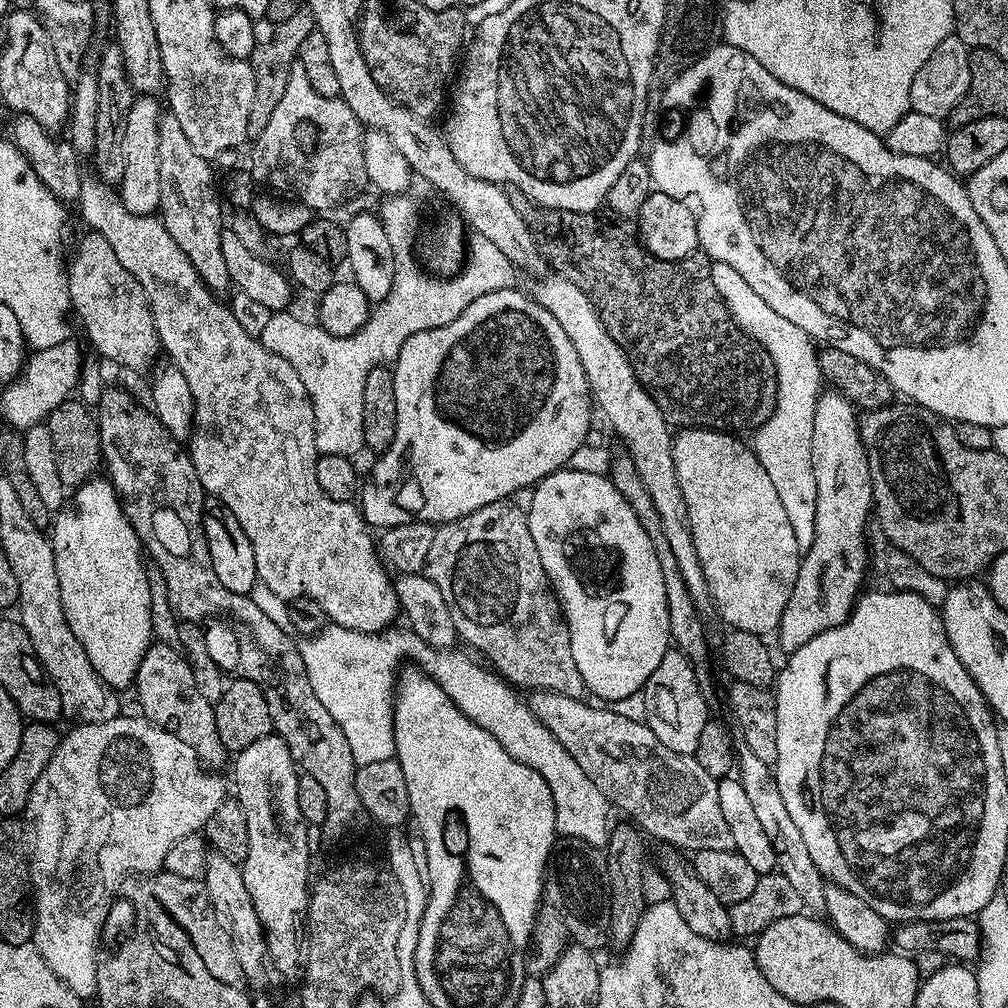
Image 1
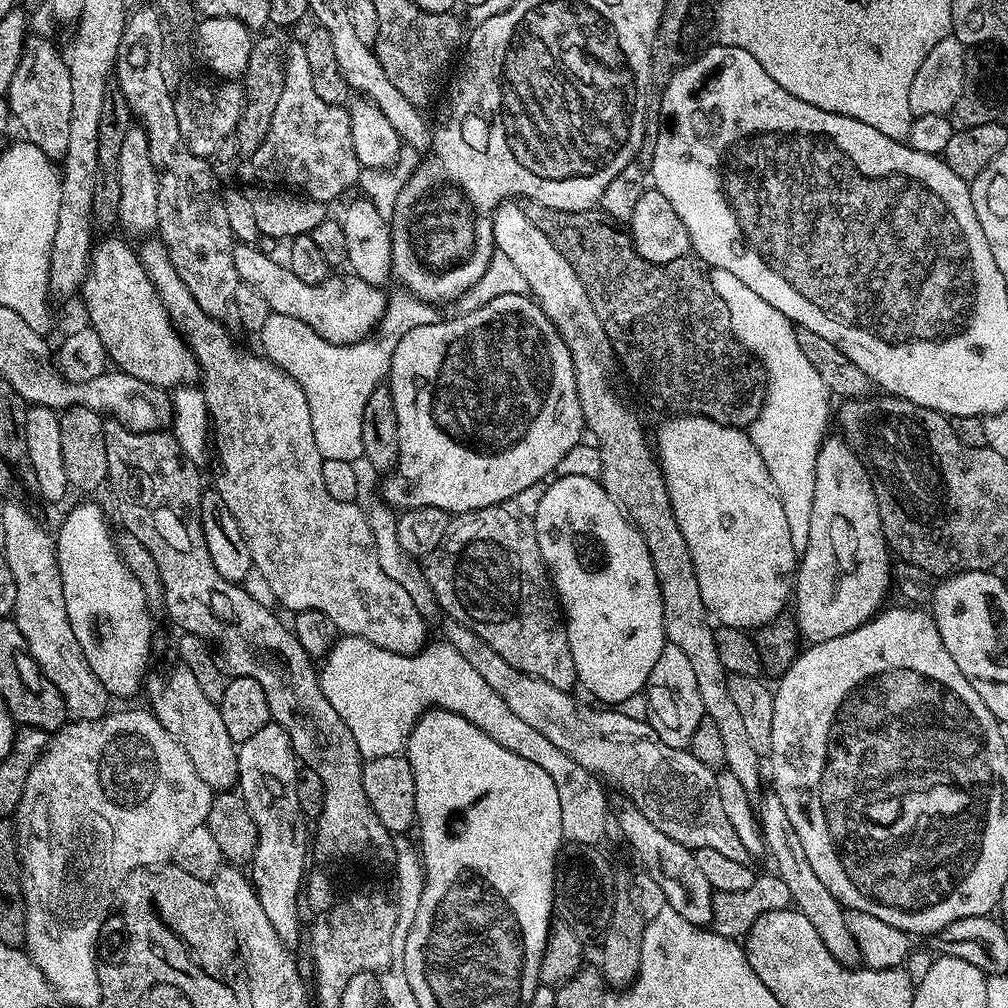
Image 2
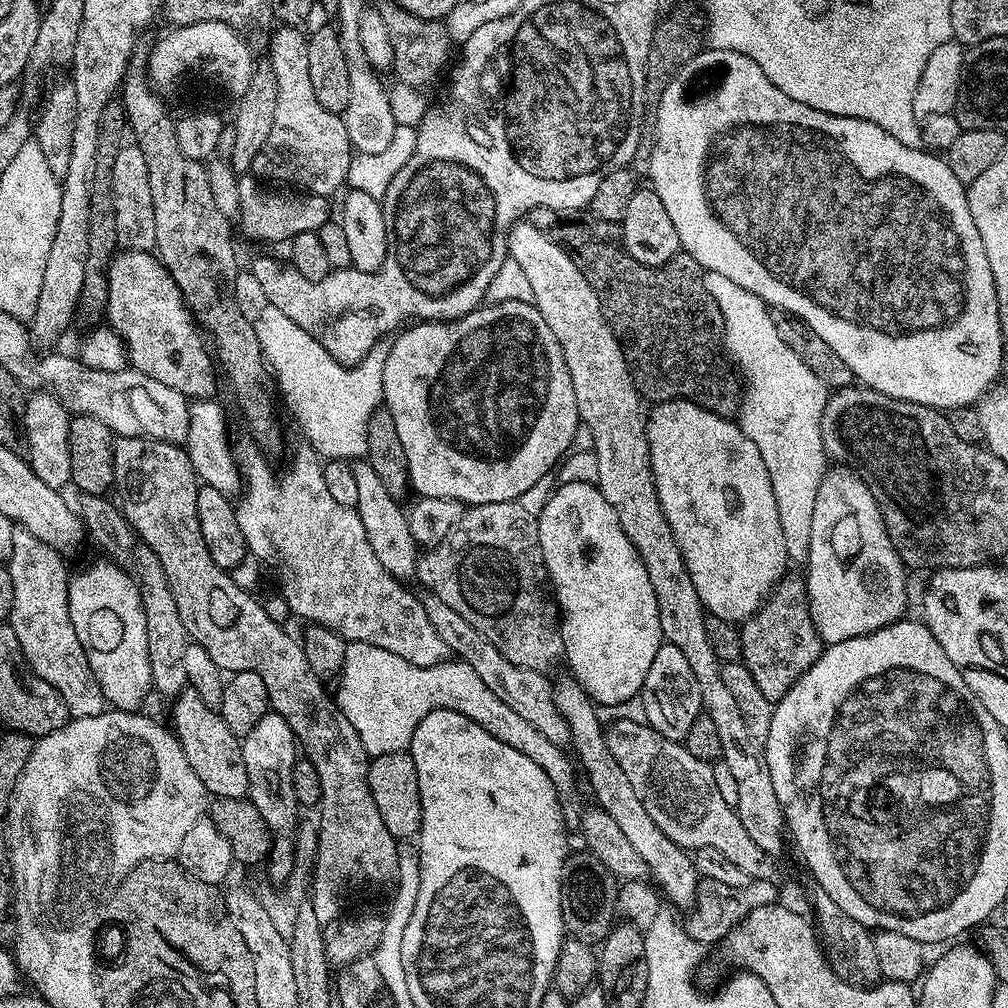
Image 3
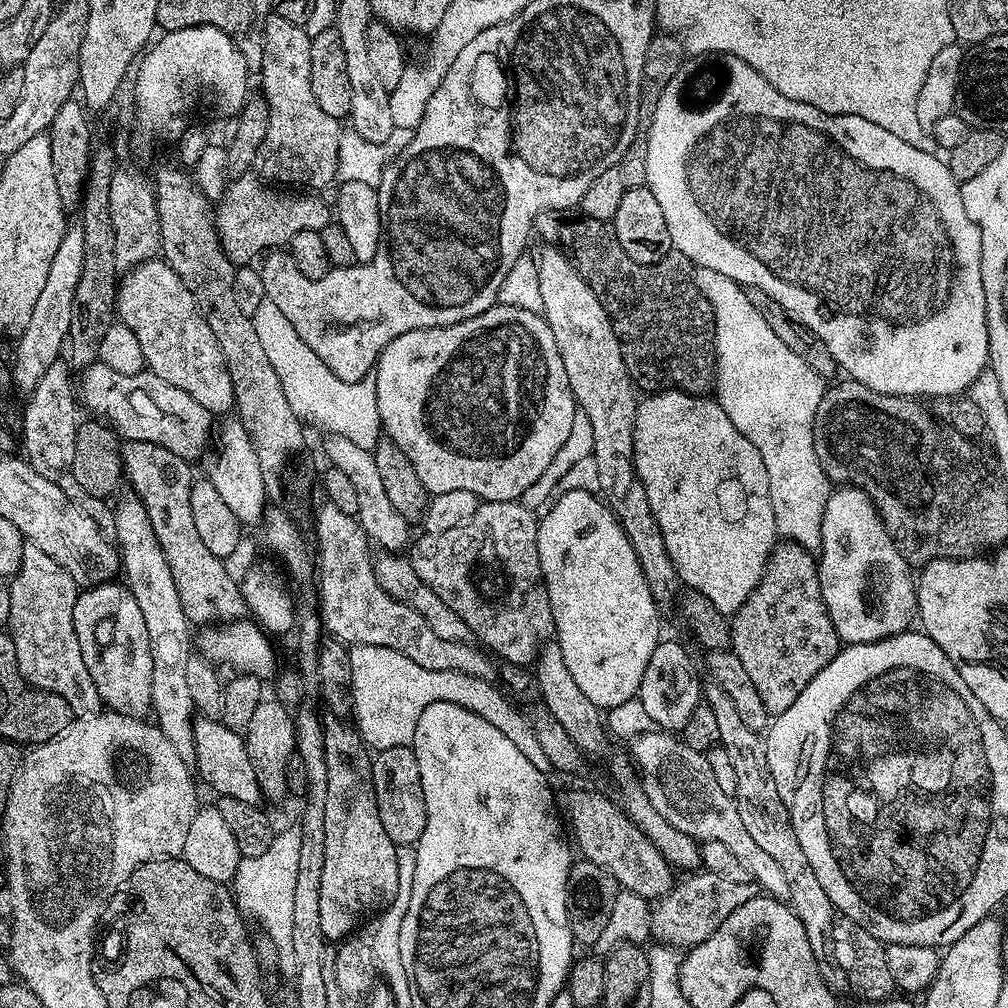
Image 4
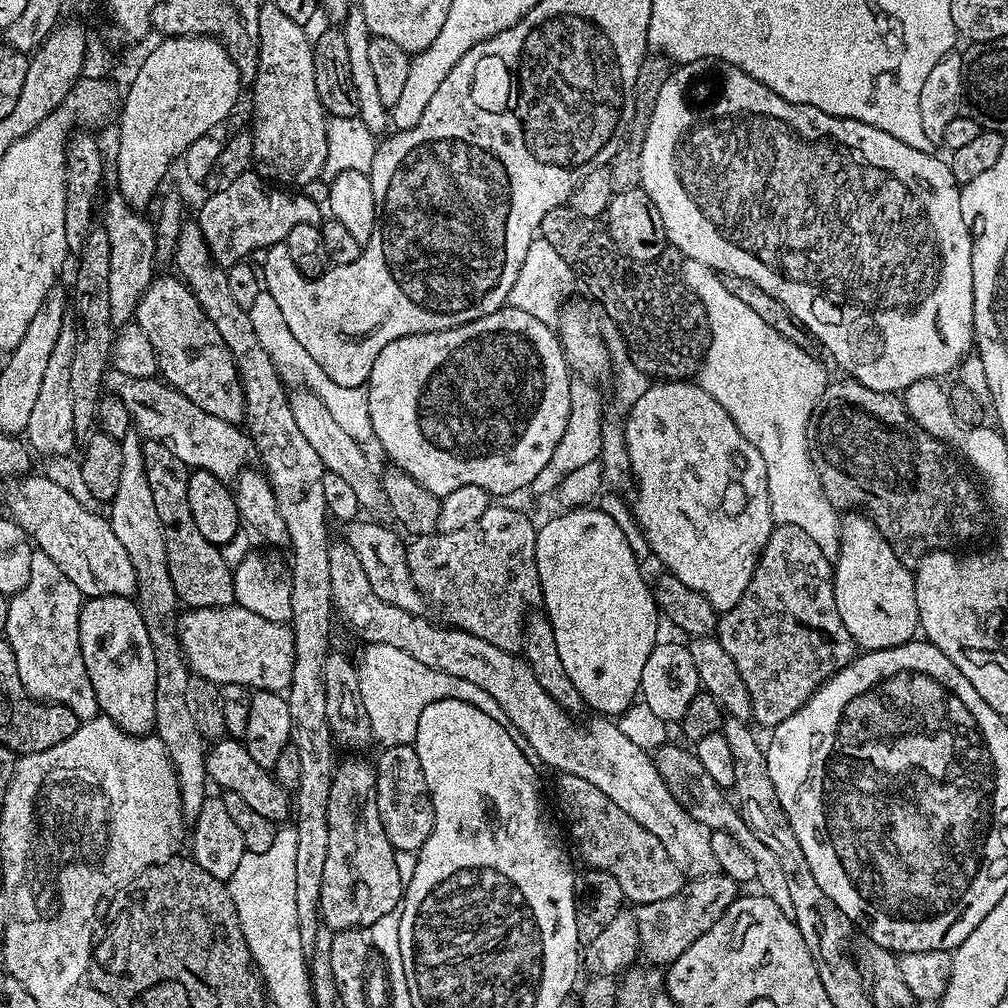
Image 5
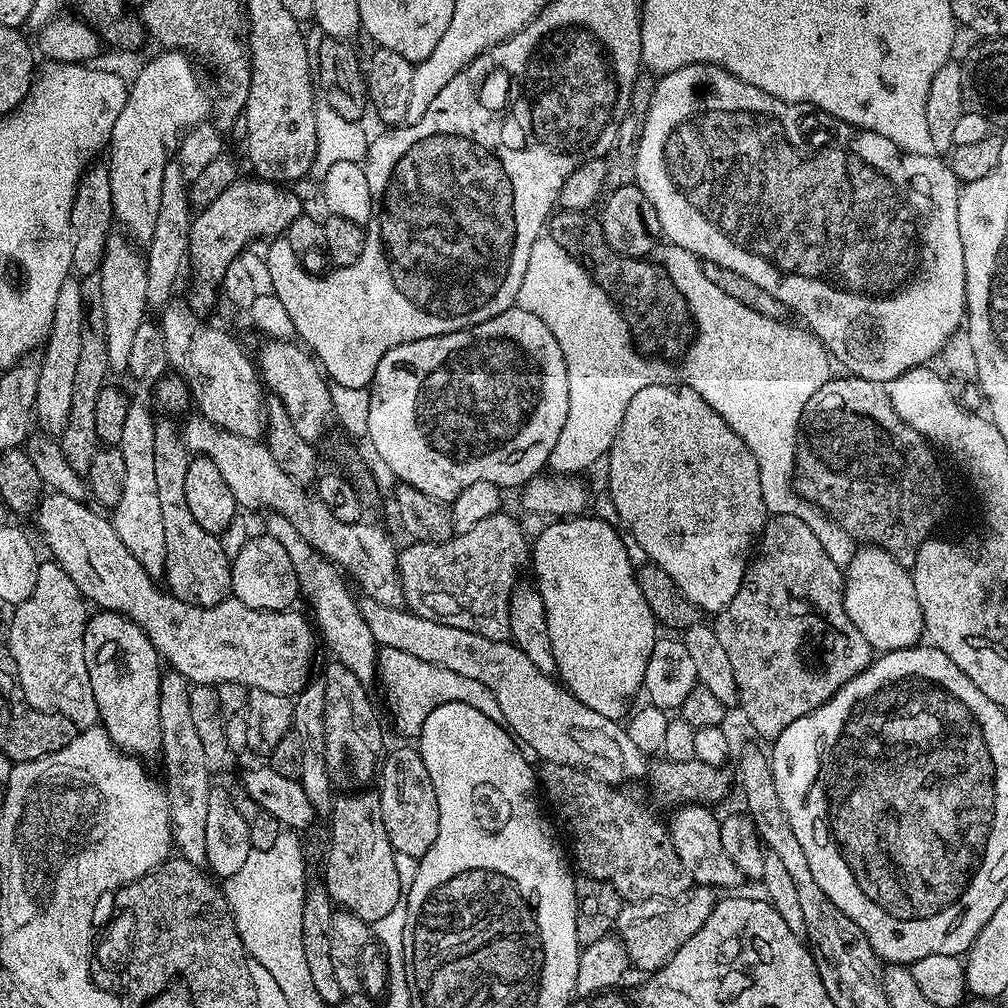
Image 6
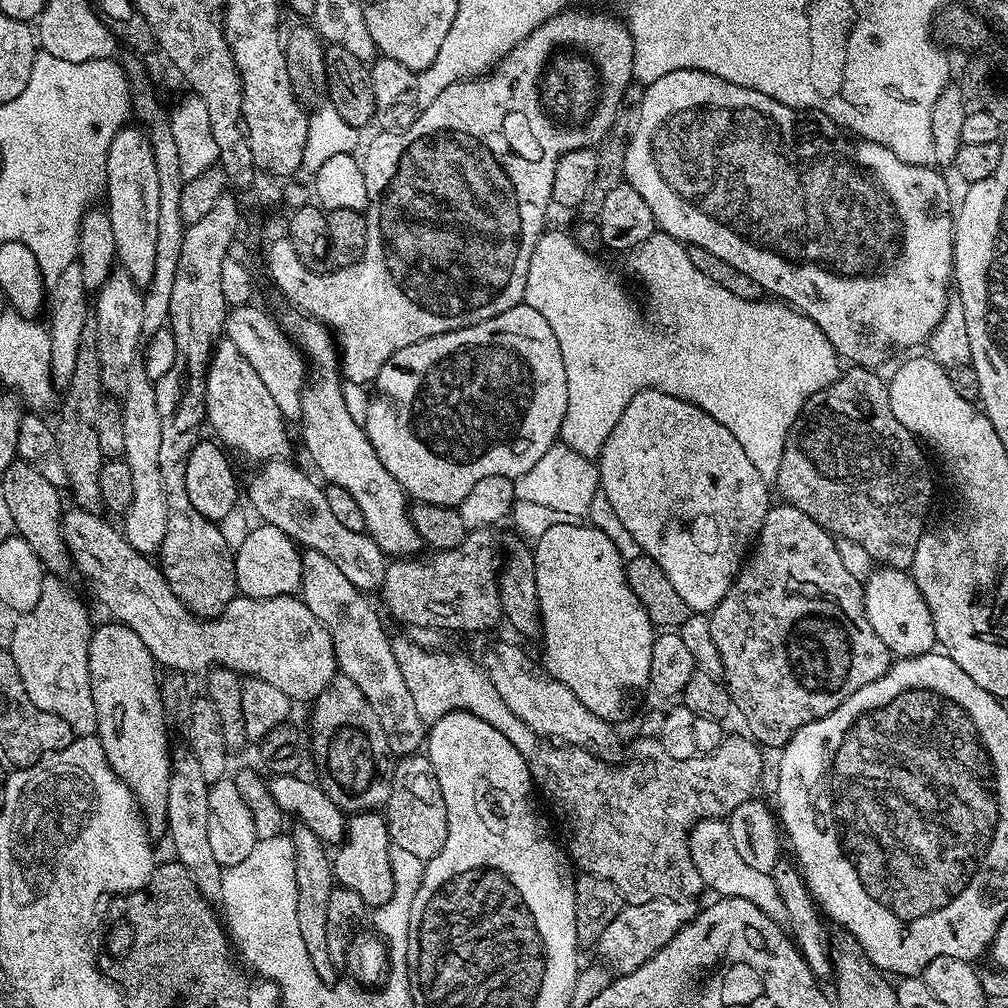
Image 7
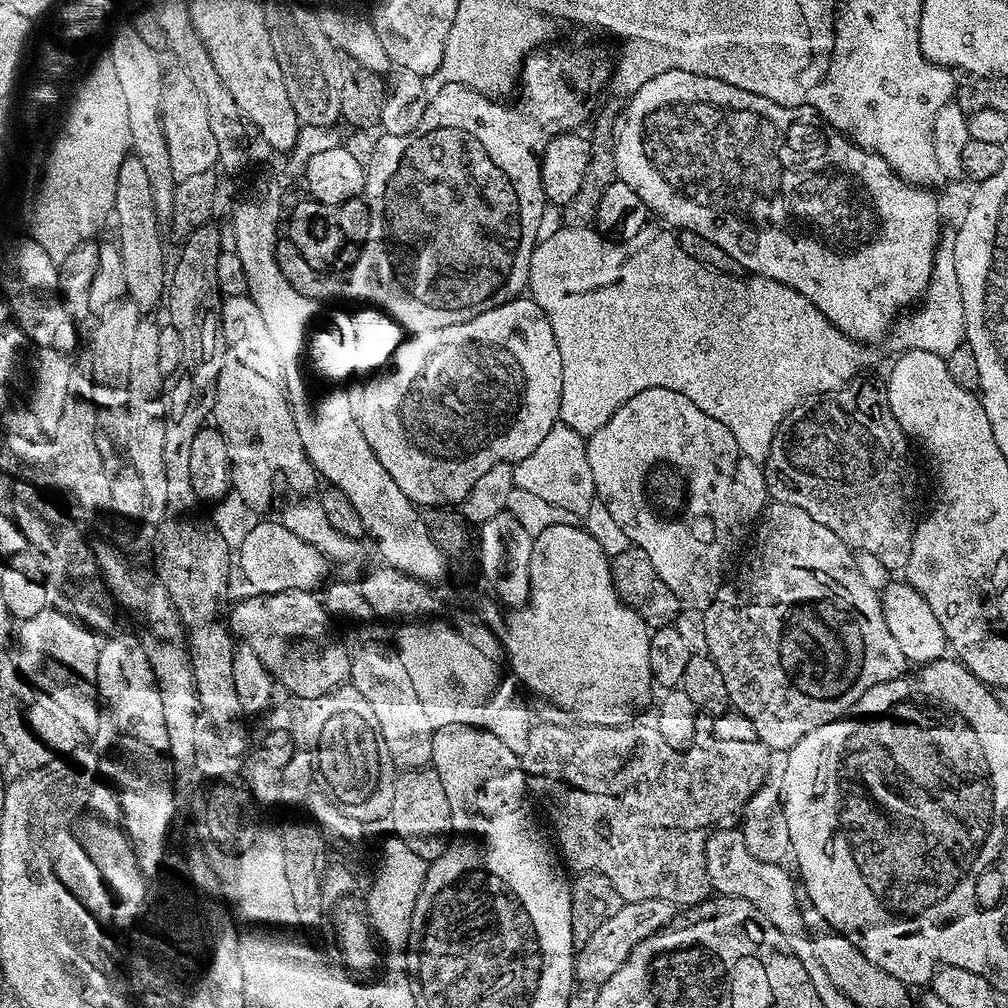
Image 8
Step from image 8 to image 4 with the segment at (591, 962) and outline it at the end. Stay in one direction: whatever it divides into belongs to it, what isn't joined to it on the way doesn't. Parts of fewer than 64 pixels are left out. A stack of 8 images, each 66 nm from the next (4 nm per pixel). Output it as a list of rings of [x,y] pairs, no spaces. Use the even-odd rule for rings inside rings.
[[[703,870],[685,876],[688,877],[681,884],[679,881],[667,896],[661,896],[652,908],[651,939],[677,950],[687,950],[706,942],[706,938],[710,938],[710,934],[714,934],[718,926],[722,926],[738,906],[742,906],[742,902],[750,902],[750,898],[758,895],[757,885],[752,882],[730,882]]]

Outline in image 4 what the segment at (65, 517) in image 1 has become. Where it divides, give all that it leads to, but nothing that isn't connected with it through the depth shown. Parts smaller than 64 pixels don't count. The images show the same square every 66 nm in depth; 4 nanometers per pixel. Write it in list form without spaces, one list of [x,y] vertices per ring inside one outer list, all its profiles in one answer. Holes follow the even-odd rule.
[[[120,582],[96,584],[85,588],[74,602],[74,610],[78,614],[81,629],[96,628],[101,624],[104,628],[112,628],[112,644],[105,648],[92,648],[88,638],[81,639],[82,662],[86,662],[86,670],[90,670],[90,678],[94,678],[94,690],[98,690],[101,705],[109,712],[117,712],[123,716],[144,718],[151,713],[150,682],[154,678],[154,662],[150,662],[150,638],[146,638],[146,622],[142,618],[142,609],[134,602],[134,594],[130,594],[127,586]]]

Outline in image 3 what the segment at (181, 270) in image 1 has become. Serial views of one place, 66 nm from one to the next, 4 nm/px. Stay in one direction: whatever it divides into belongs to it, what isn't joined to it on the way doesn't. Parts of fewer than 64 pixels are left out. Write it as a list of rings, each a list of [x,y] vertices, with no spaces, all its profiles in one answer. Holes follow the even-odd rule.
[[[247,443],[242,445],[241,448],[239,445],[235,449],[242,477],[242,491],[234,504],[236,517],[238,518],[238,527],[242,529],[244,541],[252,557],[255,560],[259,560],[265,569],[276,568],[276,580],[280,583],[278,592],[279,595],[284,597],[284,601],[288,603],[289,613],[293,617],[301,616],[304,622],[321,624],[323,628],[334,630],[339,636],[344,637],[345,640],[353,644],[366,642],[370,646],[378,646],[382,650],[390,650],[390,654],[398,654],[398,658],[406,658],[406,662],[410,662],[414,666],[434,666],[435,664],[441,664],[443,660],[449,659],[450,653],[446,642],[442,642],[442,638],[438,638],[438,634],[434,634],[434,626],[430,626],[430,618],[426,618],[426,610],[422,606],[420,596],[417,593],[412,593],[408,586],[405,586],[401,581],[395,580],[382,566],[382,562],[378,562],[378,558],[374,555],[374,549],[366,538],[366,530],[362,527],[362,518],[358,518],[356,509],[338,506],[338,502],[334,502],[334,497],[326,490],[324,464],[321,457],[317,456],[315,450],[307,446],[301,446],[293,454],[292,461],[288,464],[288,469],[281,476],[272,477],[272,468],[268,465],[267,458],[264,457],[267,455],[255,443]]]

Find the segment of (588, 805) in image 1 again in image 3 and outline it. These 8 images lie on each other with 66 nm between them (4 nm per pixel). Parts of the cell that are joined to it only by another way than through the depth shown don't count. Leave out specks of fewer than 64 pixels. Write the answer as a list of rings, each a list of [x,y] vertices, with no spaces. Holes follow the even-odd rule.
[[[366,642],[349,643],[346,650],[346,662],[340,671],[336,686],[336,692],[334,688],[336,705],[340,707],[342,714],[346,714],[346,718],[350,718],[350,726],[354,726],[354,730],[358,730],[358,738],[362,738],[362,746],[368,752],[369,757],[409,751],[412,747],[414,730],[422,722],[422,718],[426,718],[426,714],[430,714],[434,710],[445,708],[454,710],[458,714],[466,714],[466,718],[478,722],[478,726],[482,726],[482,730],[494,734],[494,738],[506,742],[506,746],[514,746],[514,750],[522,750],[522,754],[526,754],[526,758],[538,762],[538,766],[542,766],[542,770],[546,770],[546,778],[556,789],[557,795],[566,798],[566,795],[572,793],[576,788],[578,768],[570,756],[570,761],[568,761],[567,751],[554,746],[554,742],[550,742],[550,738],[545,738],[539,730],[534,730],[534,726],[530,726],[530,722],[526,722],[526,718],[518,718],[518,714],[514,714],[514,710],[510,710],[510,706],[506,706],[506,702],[502,702],[502,698],[497,698],[487,688],[486,682],[482,682],[482,678],[478,678],[478,674],[474,674],[474,670],[470,670],[470,666],[466,666],[466,662],[449,658],[434,666],[414,666],[410,662],[406,662],[406,658],[398,658],[398,654],[390,654],[390,650],[382,650],[378,646],[370,646]]]

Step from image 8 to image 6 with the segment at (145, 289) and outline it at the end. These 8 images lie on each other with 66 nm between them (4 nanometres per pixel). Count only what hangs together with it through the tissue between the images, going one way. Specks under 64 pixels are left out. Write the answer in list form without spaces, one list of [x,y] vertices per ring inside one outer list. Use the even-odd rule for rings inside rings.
[[[164,50],[159,54],[161,56],[154,57],[130,80],[128,101],[114,122],[112,138],[106,149],[115,223],[140,246],[146,246],[150,238],[154,238],[164,168],[170,162],[168,148],[175,149],[188,129],[205,123],[214,112],[213,97],[208,97],[192,65],[193,57],[175,50]]]

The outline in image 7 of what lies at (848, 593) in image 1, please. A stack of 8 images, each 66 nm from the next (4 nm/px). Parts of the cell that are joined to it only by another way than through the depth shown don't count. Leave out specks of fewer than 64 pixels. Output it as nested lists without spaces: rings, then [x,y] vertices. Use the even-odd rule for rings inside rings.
[[[877,567],[863,581],[862,587],[866,618],[870,626],[874,626],[874,634],[886,642],[893,657],[921,656],[937,647],[930,606],[926,606],[922,590],[918,590],[914,578],[905,569]]]

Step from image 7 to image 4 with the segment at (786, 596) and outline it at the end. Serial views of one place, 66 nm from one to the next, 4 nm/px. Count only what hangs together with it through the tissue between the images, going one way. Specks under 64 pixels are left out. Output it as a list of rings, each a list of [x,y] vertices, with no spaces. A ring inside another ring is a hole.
[[[791,542],[777,543],[776,548],[768,557],[768,565],[758,582],[756,589],[742,602],[742,606],[731,613],[730,651],[742,662],[746,675],[754,682],[758,694],[762,698],[762,706],[770,714],[778,714],[790,707],[790,702],[806,690],[806,682],[822,670],[840,653],[842,641],[834,630],[834,622],[824,605],[820,593],[820,578],[818,575],[818,560],[809,549]]]

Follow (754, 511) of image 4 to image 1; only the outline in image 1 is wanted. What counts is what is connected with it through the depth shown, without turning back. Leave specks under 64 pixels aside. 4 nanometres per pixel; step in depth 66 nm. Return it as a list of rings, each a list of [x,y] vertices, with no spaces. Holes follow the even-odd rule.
[[[682,428],[675,433],[672,442],[672,453],[674,454],[674,470],[678,478],[678,486],[682,490],[682,498],[686,502],[686,514],[688,515],[688,529],[694,538],[694,550],[698,550],[698,562],[702,562],[702,574],[708,583],[708,595],[711,603],[716,603],[722,619],[728,623],[729,629],[737,628],[746,630],[750,634],[758,634],[767,637],[768,632],[775,633],[780,627],[782,610],[786,610],[786,602],[790,602],[790,594],[794,594],[794,582],[798,582],[798,570],[802,553],[794,538],[794,529],[786,518],[786,510],[782,507],[782,498],[778,498],[778,490],[774,490],[774,482],[770,482],[768,469],[758,462],[756,453],[752,451],[747,443],[744,444],[739,435],[727,430],[714,428]]]

